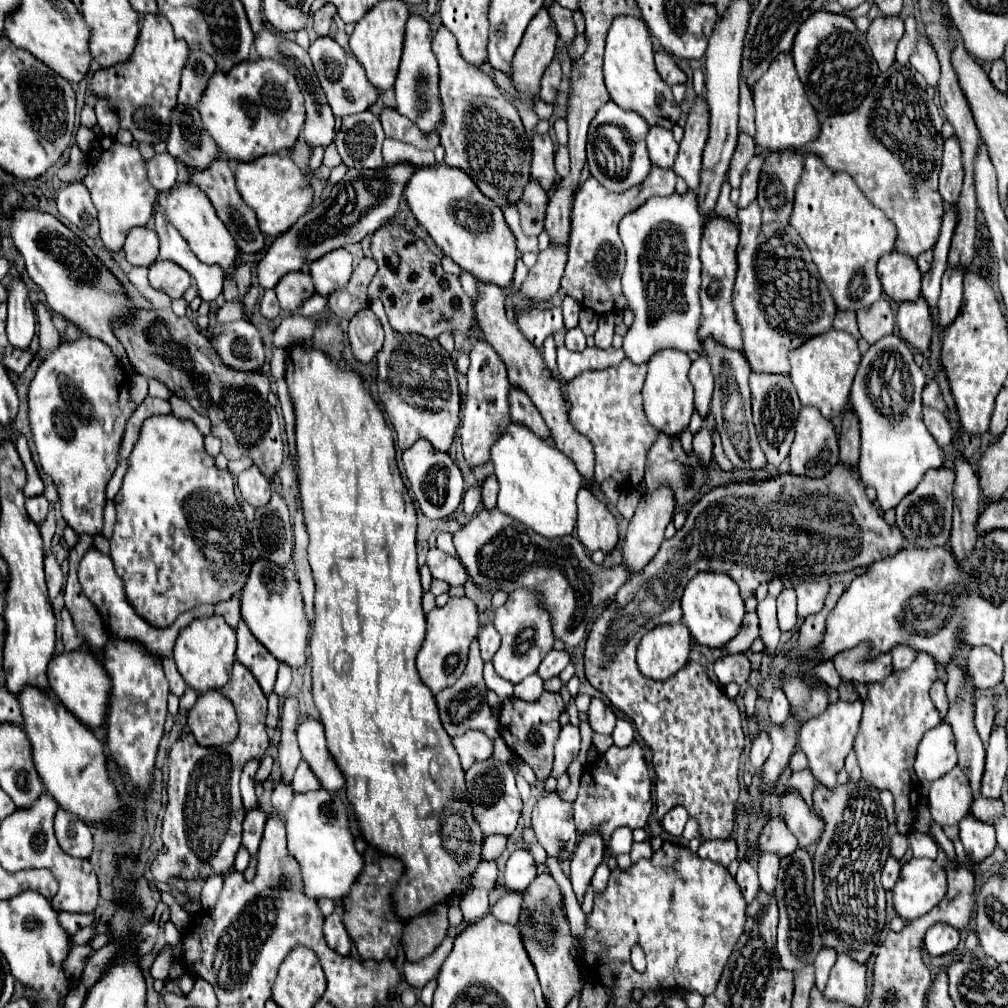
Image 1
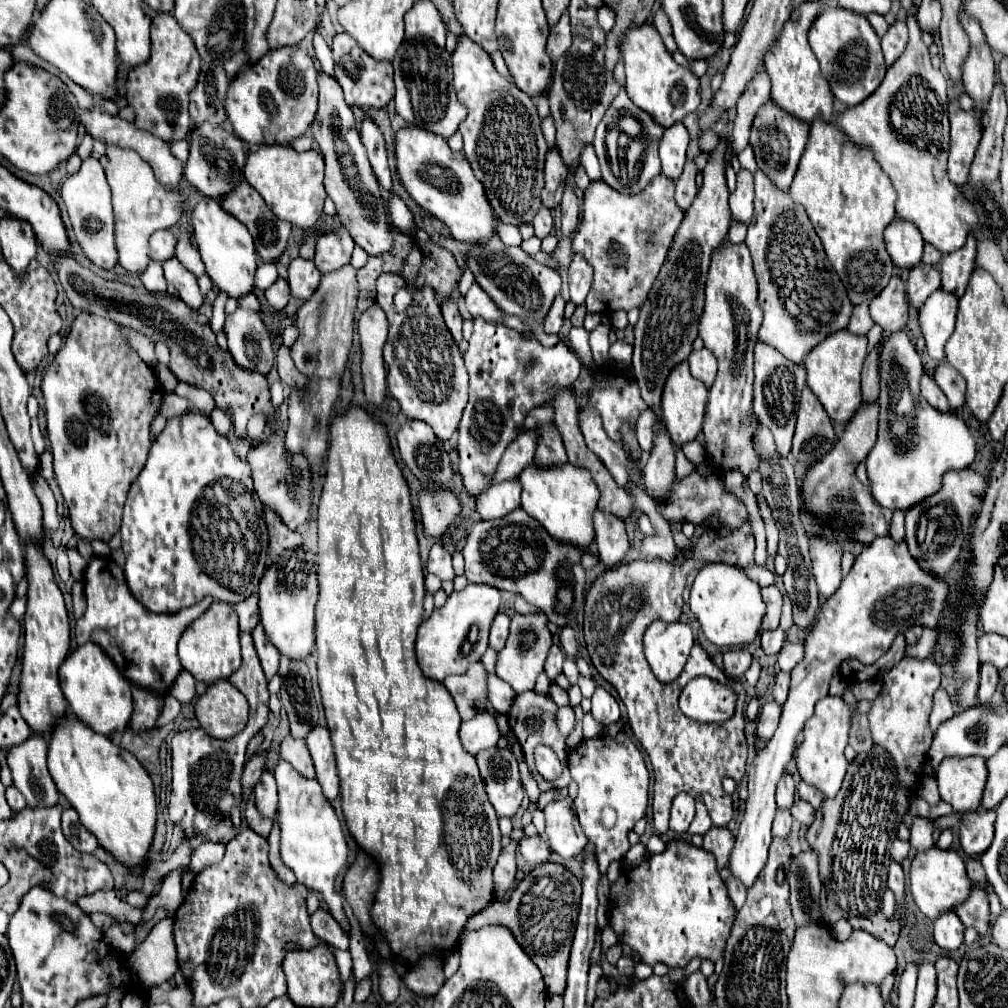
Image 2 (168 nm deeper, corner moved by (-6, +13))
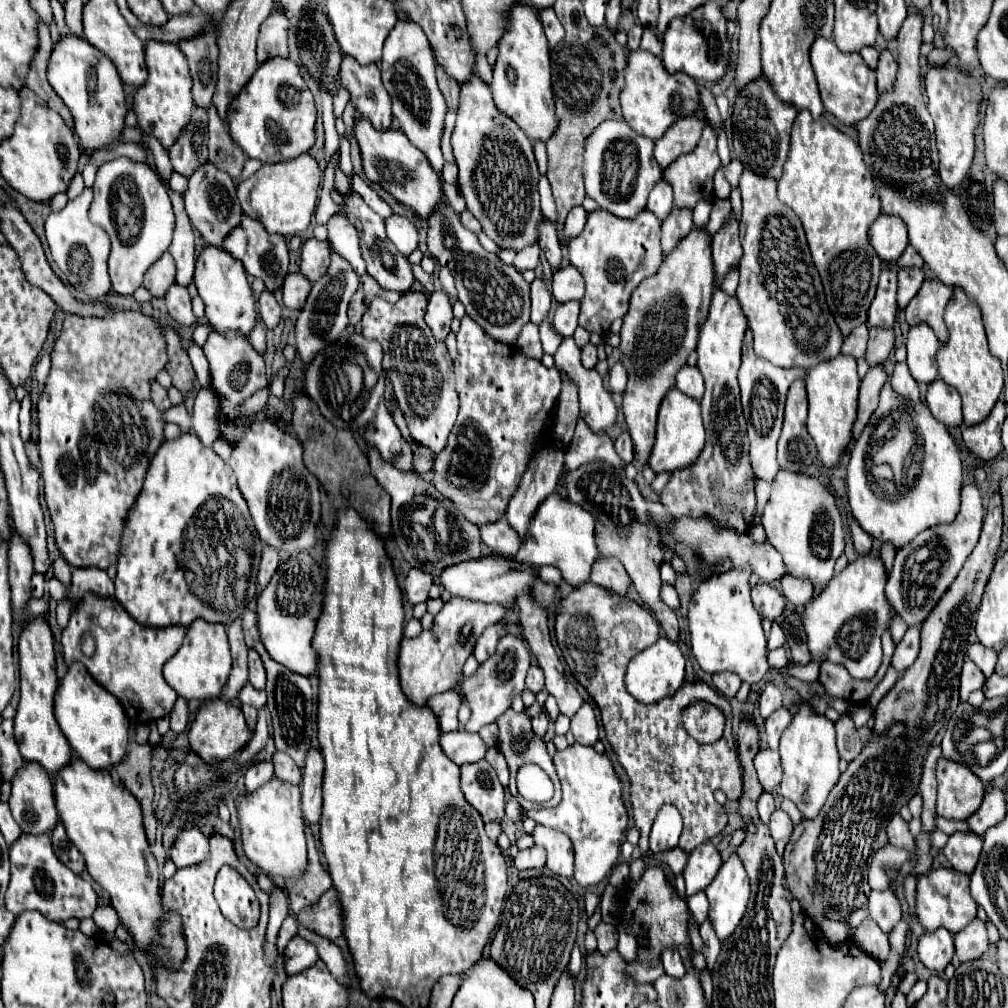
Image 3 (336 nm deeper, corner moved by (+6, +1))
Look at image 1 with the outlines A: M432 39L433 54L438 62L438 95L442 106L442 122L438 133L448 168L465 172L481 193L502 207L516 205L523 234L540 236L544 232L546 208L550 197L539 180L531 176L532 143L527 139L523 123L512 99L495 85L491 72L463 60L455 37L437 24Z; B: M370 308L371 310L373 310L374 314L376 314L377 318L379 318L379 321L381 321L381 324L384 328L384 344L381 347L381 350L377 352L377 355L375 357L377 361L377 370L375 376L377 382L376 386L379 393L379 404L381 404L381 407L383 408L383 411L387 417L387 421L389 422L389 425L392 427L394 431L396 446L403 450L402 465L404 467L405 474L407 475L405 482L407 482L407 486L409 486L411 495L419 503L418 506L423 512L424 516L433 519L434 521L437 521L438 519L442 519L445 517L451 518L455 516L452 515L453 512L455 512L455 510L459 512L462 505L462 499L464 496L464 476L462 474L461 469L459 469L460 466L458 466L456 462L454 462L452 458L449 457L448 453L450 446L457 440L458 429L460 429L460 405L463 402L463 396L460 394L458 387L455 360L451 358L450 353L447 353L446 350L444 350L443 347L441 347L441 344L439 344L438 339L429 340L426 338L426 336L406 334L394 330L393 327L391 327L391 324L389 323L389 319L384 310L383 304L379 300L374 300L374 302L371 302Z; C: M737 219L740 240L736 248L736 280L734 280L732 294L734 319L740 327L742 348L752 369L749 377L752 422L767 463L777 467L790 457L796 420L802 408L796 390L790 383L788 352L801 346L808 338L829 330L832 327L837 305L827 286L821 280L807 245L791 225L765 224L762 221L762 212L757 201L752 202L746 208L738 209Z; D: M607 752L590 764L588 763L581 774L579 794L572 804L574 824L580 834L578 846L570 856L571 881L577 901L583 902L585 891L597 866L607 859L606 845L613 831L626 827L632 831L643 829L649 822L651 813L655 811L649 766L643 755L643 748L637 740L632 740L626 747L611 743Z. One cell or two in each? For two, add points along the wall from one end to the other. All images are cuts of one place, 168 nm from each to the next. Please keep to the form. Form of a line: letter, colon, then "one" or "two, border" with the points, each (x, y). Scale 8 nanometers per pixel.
A: two, border (530, 175), (523, 184), (521, 195), (516, 204)
B: two, border (403, 451), (421, 438), (426, 439), (438, 449), (447, 452)
C: two, border (752, 372), (770, 373), (788, 374)
D: two, border (580, 834), (595, 828), (606, 844)

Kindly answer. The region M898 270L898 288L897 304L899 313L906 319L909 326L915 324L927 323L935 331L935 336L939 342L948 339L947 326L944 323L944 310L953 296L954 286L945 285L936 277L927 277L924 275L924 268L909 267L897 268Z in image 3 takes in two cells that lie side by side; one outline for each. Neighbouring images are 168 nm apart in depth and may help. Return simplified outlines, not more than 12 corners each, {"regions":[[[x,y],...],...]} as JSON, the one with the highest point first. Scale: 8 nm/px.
{"regions":[[[897,268],[897,304],[903,314],[925,278],[924,268]],[[924,278],[902,317],[948,339],[944,310],[954,286]]]}

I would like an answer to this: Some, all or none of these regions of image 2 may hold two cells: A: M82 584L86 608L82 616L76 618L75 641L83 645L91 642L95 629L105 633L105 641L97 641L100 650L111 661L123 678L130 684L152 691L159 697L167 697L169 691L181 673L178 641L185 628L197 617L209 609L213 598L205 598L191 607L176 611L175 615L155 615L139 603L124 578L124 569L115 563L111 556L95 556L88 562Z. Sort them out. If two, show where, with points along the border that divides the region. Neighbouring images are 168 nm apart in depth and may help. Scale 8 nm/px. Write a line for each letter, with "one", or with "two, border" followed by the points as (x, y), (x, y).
A: one

